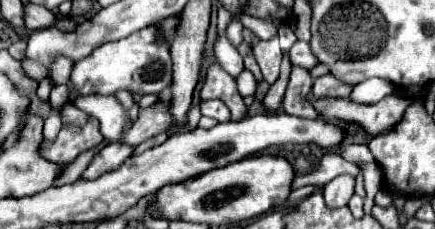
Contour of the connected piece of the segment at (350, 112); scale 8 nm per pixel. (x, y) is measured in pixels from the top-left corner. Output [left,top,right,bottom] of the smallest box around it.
[309,94,411,136]

